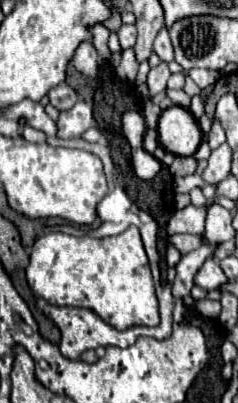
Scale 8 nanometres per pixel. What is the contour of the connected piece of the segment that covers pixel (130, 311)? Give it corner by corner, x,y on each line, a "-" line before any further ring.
131,226
123,234
117,234
111,238
91,238
91,236
77,238
63,232
53,232
39,238
33,244
31,262
27,266
27,282
37,298
45,298
49,304
55,304
55,306
89,308
97,312
101,320
105,320
117,330
125,330
131,326
157,326
159,324
155,286
153,286
147,254
145,254
137,226

